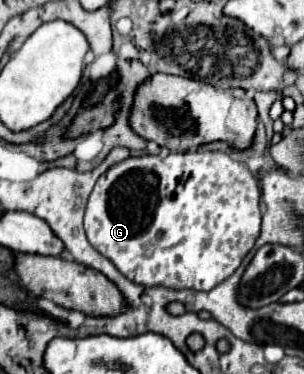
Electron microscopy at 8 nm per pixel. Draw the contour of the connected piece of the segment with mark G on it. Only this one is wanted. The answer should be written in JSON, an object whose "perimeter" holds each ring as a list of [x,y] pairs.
{"perimeter":[[[170,152],[166,158],[162,156],[140,156],[140,158],[126,158],[124,162],[112,166],[106,174],[100,176],[100,180],[96,182],[88,204],[86,204],[86,216],[84,216],[84,230],[86,236],[90,240],[90,244],[102,254],[106,256],[116,268],[118,272],[128,278],[134,284],[140,286],[164,286],[170,290],[212,290],[216,284],[220,284],[222,280],[226,280],[228,276],[234,274],[234,270],[242,264],[244,256],[250,252],[250,248],[254,246],[258,234],[260,234],[260,190],[256,186],[256,180],[252,176],[252,172],[248,170],[248,166],[236,158],[232,158],[226,152]]]}

